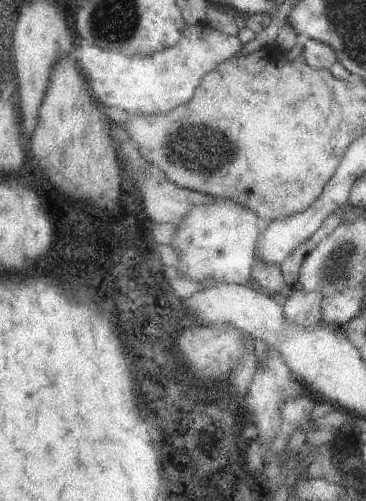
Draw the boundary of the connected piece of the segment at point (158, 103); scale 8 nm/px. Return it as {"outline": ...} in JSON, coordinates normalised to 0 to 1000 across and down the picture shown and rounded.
{"outline":[[[557,46],[555,50],[508,48],[508,54],[497,60],[497,72],[475,90],[448,96],[410,114],[391,114],[388,110],[374,110],[372,116],[342,114],[336,106],[281,100],[268,92],[219,84],[205,96],[205,108],[251,192],[265,204],[276,204],[284,216],[309,212],[309,216],[320,216],[342,228],[421,230],[462,224],[519,202],[555,150],[577,144],[609,122],[648,110],[661,92],[650,72],[615,68]]]}

